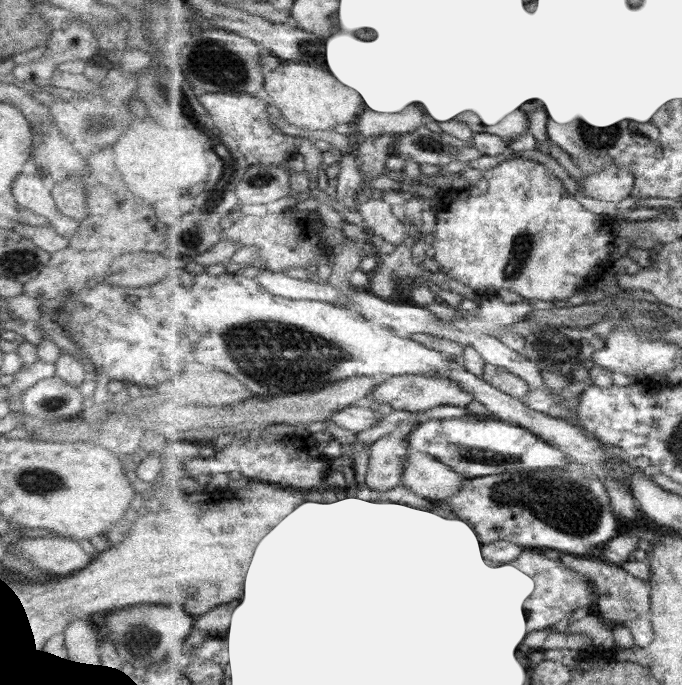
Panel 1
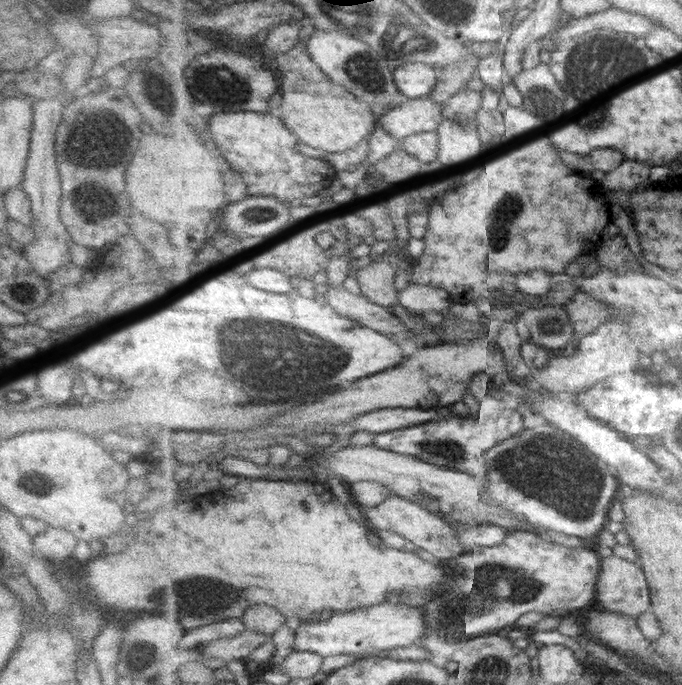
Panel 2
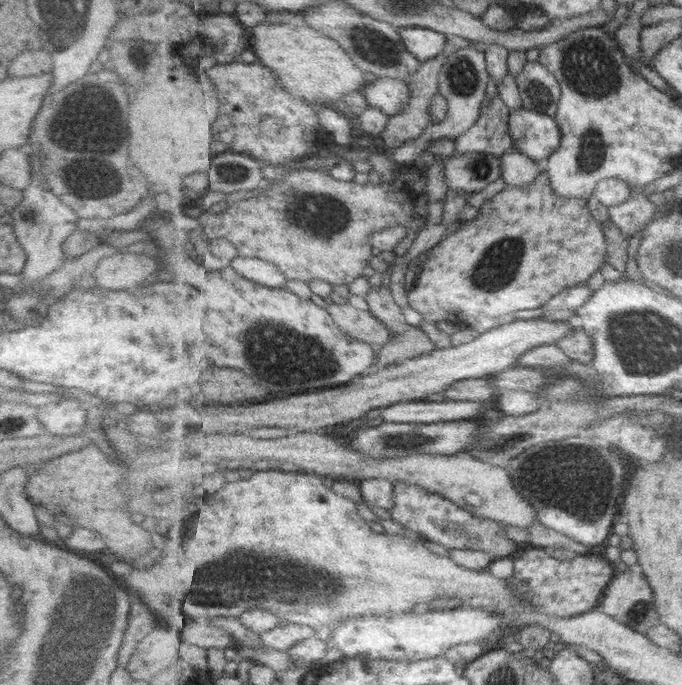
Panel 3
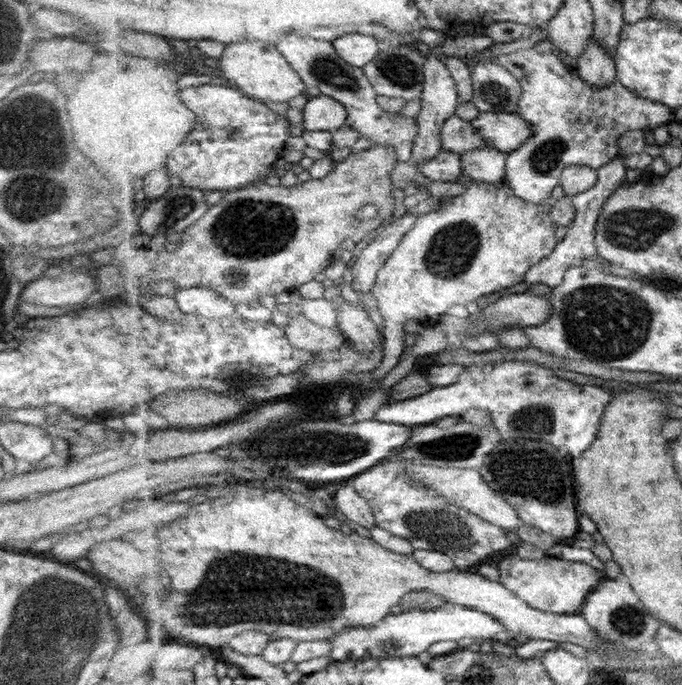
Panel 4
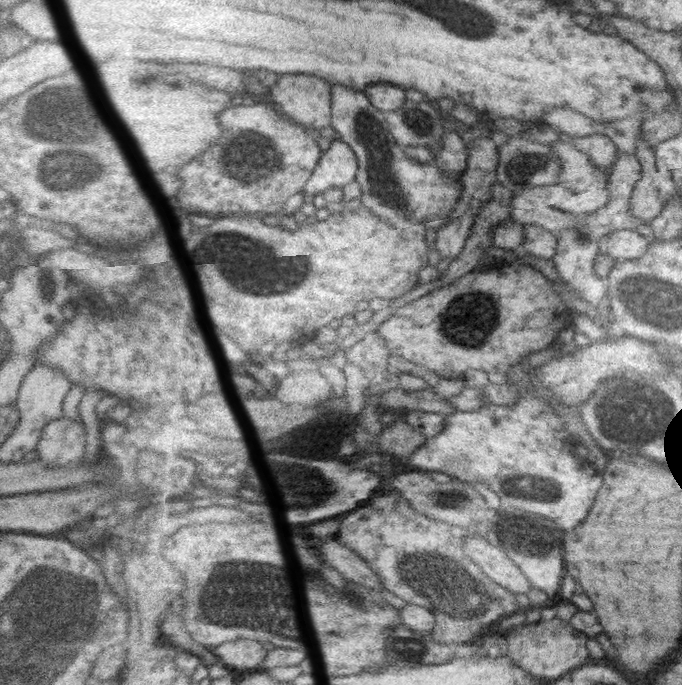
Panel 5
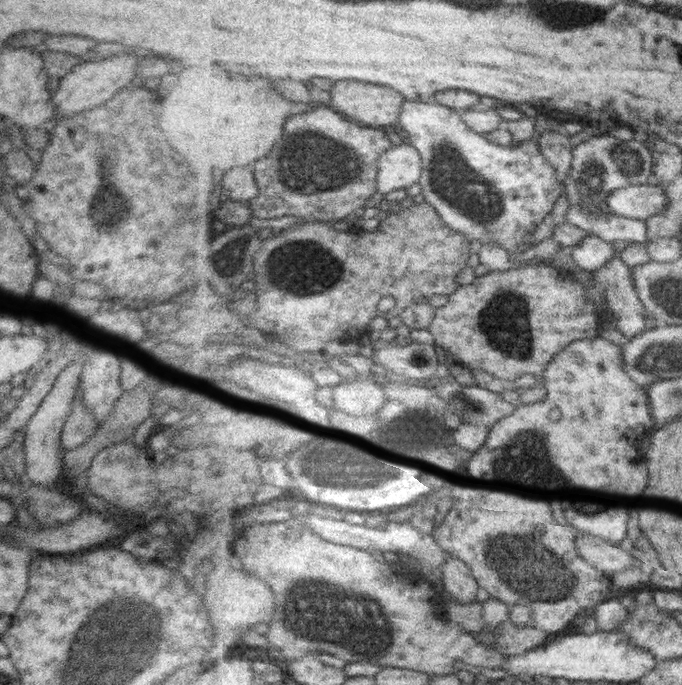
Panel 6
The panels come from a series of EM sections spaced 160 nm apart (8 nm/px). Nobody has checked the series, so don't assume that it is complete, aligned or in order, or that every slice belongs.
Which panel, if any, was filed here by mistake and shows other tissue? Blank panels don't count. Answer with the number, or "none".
none

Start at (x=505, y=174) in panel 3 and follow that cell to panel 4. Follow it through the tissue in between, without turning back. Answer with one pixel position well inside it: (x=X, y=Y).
(x=488, y=164)

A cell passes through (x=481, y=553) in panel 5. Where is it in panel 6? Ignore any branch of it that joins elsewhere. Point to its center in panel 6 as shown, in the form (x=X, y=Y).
(x=611, y=559)

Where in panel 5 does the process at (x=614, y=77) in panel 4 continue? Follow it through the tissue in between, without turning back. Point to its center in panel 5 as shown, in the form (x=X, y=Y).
(x=655, y=188)

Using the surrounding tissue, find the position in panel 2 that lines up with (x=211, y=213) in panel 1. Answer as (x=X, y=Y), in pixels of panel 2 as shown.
(x=219, y=244)

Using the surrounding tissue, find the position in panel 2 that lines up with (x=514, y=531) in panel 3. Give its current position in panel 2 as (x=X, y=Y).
(x=503, y=515)

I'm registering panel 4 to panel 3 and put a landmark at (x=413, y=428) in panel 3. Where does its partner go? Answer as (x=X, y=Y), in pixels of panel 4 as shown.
(x=383, y=432)

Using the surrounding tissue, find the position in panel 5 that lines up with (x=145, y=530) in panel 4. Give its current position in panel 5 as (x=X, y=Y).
(x=155, y=533)

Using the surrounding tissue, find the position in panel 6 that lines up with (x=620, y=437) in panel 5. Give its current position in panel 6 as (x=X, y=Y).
(x=667, y=423)

